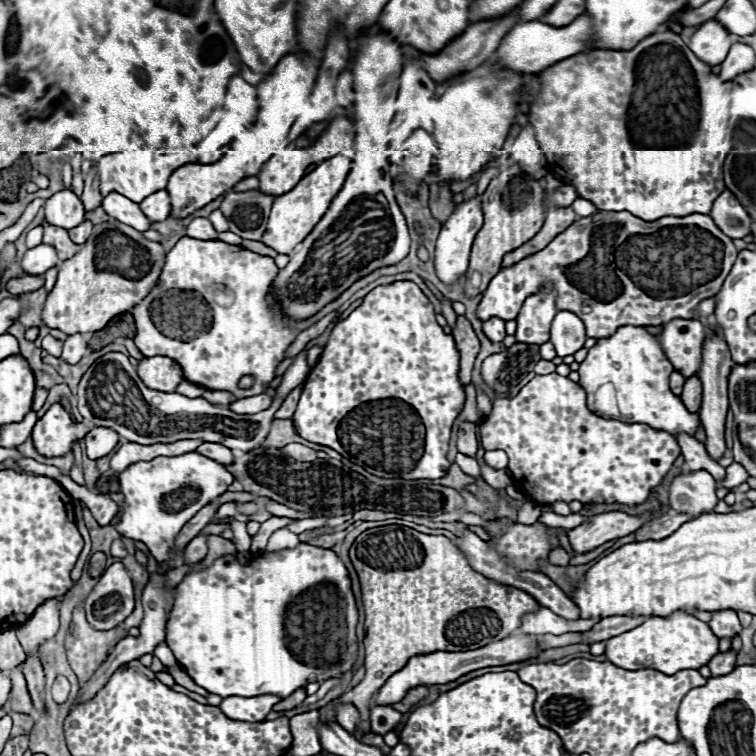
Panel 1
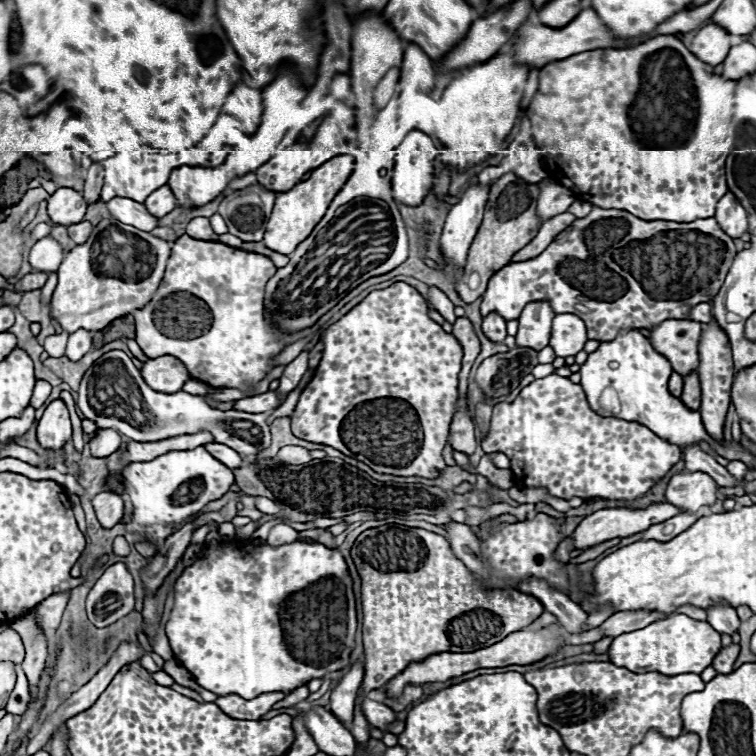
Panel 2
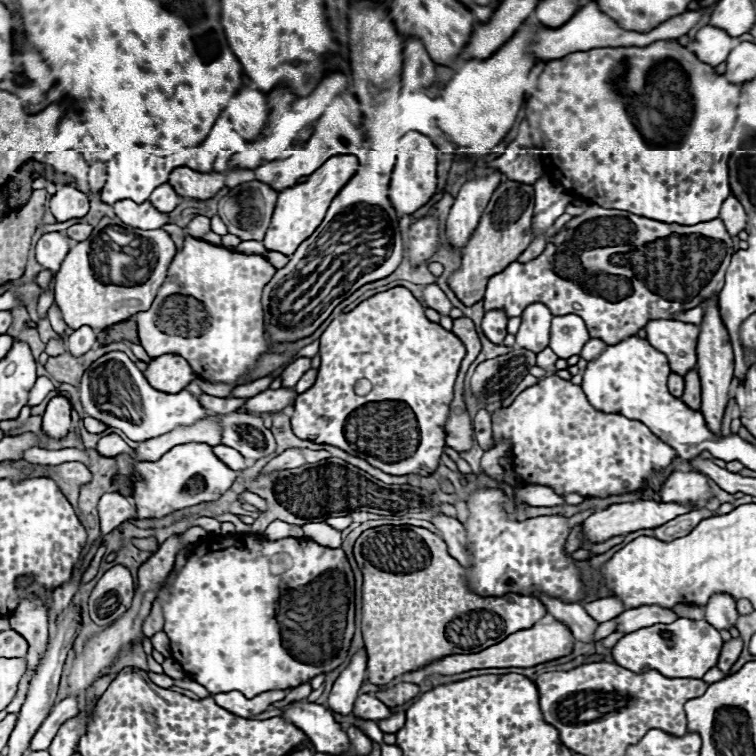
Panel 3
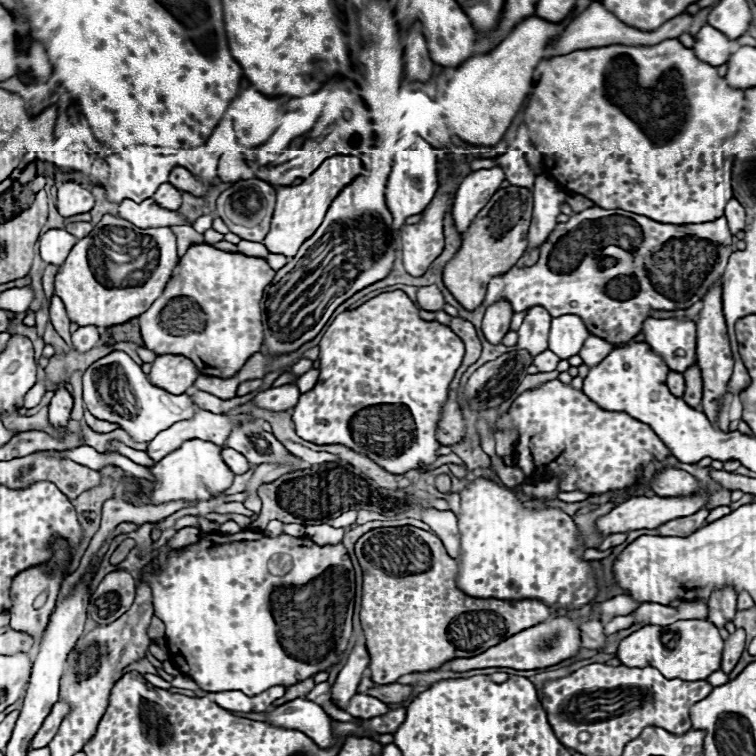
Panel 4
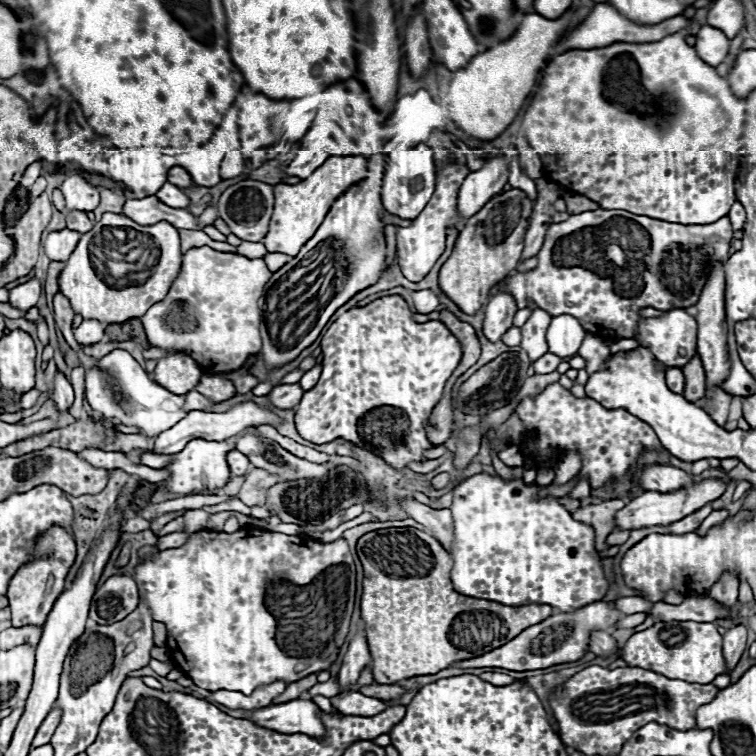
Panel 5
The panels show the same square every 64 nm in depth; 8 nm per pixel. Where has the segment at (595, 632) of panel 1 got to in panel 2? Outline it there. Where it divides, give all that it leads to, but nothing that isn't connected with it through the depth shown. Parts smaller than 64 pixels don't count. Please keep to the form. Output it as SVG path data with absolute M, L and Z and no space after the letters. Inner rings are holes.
M658 610L616 612L602 624L602 630L606 636L620 636L620 634L644 628L646 624L652 624L654 620L664 620L664 618L666 618L666 614L662 614Z

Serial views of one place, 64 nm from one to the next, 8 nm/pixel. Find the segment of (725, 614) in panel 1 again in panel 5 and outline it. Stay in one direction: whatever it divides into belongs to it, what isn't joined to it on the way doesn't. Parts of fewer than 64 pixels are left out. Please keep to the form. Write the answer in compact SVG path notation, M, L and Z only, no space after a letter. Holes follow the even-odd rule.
M724 572L720 576L720 580L710 588L710 596L714 600L718 600L720 604L732 608L738 600L738 586L740 586L738 574L736 572Z

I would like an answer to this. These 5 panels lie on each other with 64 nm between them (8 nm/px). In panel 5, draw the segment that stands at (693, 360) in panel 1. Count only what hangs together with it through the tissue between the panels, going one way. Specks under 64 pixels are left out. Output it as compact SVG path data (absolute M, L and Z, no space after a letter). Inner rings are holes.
M672 308L658 318L642 318L634 338L640 346L648 348L664 366L682 368L696 354L696 320L684 308Z

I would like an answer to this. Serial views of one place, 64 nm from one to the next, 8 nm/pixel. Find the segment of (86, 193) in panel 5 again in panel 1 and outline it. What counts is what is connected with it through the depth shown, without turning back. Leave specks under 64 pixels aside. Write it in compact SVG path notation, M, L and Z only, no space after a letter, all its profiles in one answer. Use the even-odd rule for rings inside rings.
M60 190L46 200L46 220L58 228L76 228L84 222L84 204L72 190Z

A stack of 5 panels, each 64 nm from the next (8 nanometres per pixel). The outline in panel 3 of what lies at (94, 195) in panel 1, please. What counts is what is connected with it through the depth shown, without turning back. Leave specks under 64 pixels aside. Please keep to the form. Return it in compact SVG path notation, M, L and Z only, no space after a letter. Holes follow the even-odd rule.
M94 162L88 172L88 182L92 192L100 192L104 182L106 182L106 164L104 162Z

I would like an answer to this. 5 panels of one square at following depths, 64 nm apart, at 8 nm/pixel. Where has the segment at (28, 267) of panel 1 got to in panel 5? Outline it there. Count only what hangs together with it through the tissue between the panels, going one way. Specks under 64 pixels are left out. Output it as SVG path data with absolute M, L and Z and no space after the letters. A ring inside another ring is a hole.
M58 230L58 232L50 232L48 238L44 240L44 250L48 254L50 260L58 260L58 262L64 262L70 258L70 252L74 252L74 248L78 246L78 240L80 240L80 232L74 232L74 230Z

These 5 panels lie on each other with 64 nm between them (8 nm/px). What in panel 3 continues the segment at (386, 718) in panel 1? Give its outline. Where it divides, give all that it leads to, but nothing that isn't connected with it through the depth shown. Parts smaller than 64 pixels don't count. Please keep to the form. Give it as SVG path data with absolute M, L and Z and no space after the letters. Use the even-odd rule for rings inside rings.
M360 694L360 696L356 698L356 702L354 702L352 714L358 716L358 718L374 720L374 722L376 722L376 720L382 720L382 718L390 716L392 710L390 710L386 704L382 704L378 698L374 698L374 696L370 696L370 694Z

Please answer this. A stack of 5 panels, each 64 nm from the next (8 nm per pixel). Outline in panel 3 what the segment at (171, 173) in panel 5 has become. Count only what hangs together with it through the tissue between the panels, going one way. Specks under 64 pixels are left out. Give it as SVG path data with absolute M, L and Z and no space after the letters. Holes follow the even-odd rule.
M184 166L174 168L168 182L180 196L188 196L194 200L208 200L224 186L222 174L218 172L202 174L202 172L184 168Z

